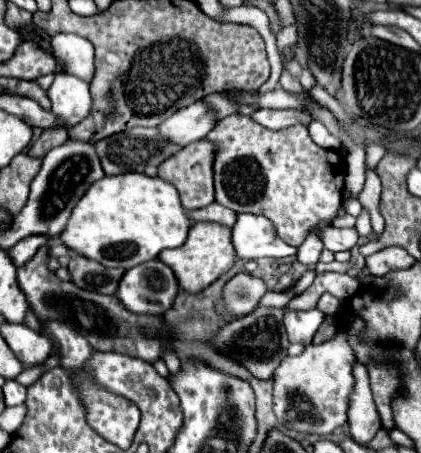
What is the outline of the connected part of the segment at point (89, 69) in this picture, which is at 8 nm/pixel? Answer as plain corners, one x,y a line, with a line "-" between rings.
55,34
51,38
55,58
65,64
63,72
91,82
95,76
95,54
93,44
77,34

